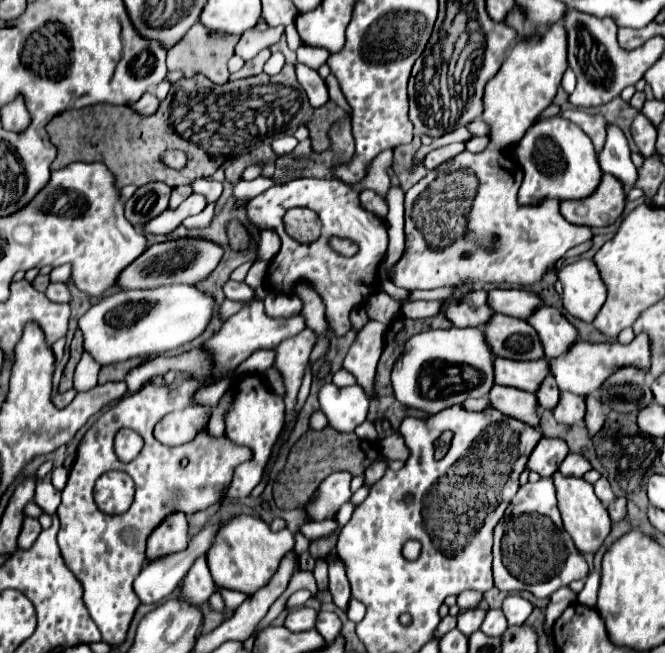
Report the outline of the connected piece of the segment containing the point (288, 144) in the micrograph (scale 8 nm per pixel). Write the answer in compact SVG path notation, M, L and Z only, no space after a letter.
M284 136L284 138L278 138L272 142L272 148L276 148L276 154L278 156L284 156L284 154L290 154L292 148L298 146L298 140L294 136Z

